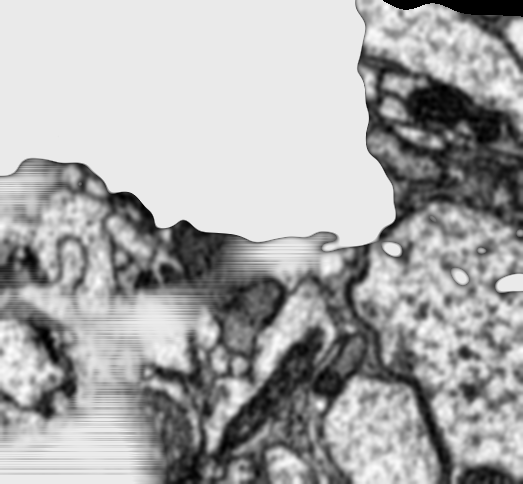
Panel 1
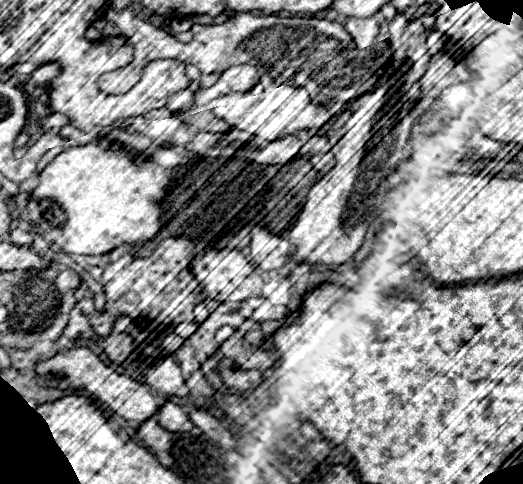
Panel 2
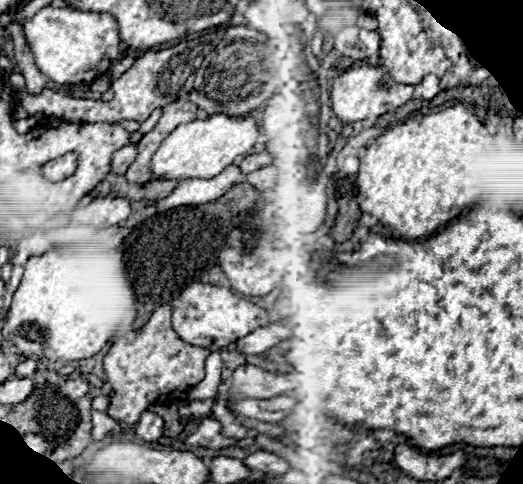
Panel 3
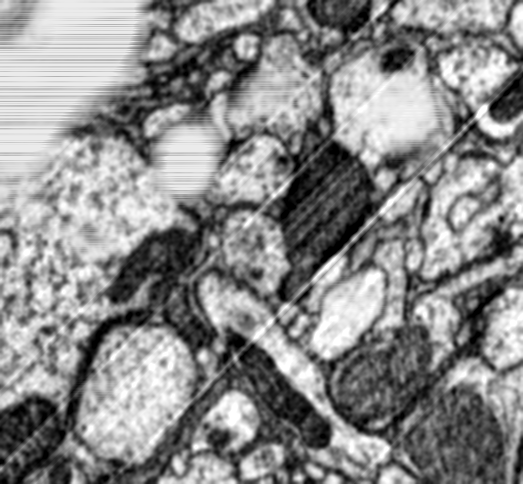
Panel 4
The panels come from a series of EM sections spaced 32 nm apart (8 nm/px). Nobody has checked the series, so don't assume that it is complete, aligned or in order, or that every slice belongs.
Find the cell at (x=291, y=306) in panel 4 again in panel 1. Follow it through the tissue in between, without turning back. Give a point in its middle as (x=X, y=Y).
(x=239, y=364)

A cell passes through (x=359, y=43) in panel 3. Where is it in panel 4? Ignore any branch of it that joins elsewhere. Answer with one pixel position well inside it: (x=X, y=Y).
(x=268, y=459)

